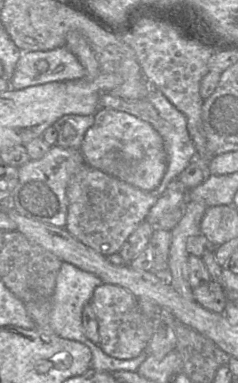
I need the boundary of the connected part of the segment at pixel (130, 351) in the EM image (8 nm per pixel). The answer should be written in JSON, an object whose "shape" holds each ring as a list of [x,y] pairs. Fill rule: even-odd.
{"shape":[[[103,282],[94,289],[90,304],[98,322],[99,345],[106,354],[127,360],[145,351],[152,337],[153,321],[144,317],[137,297],[121,286]]]}

